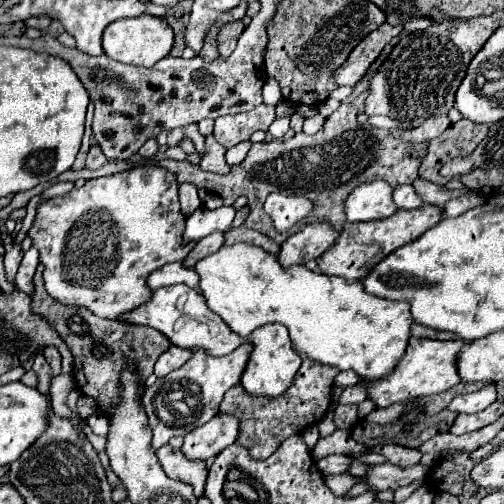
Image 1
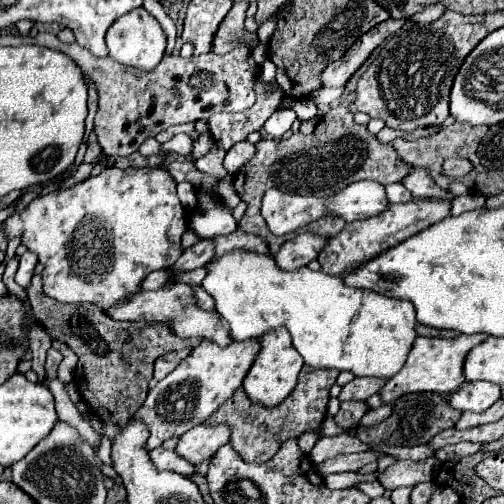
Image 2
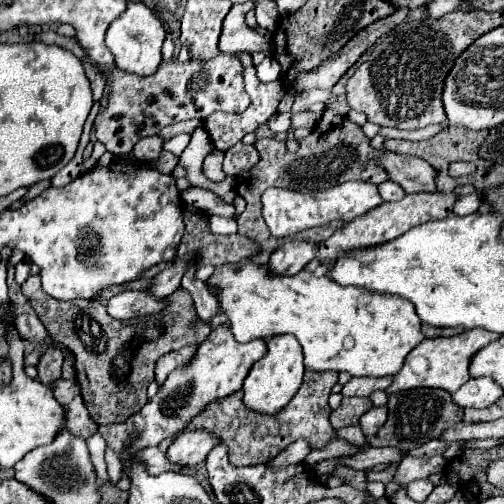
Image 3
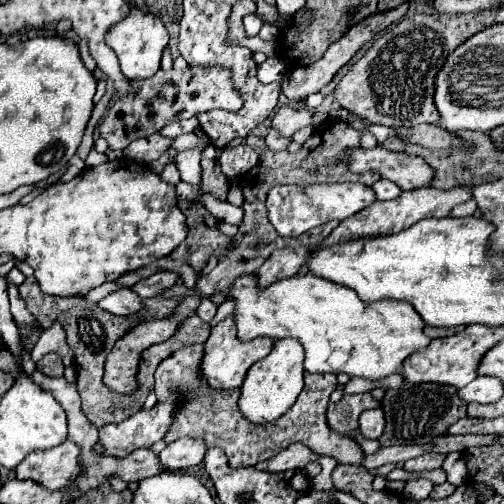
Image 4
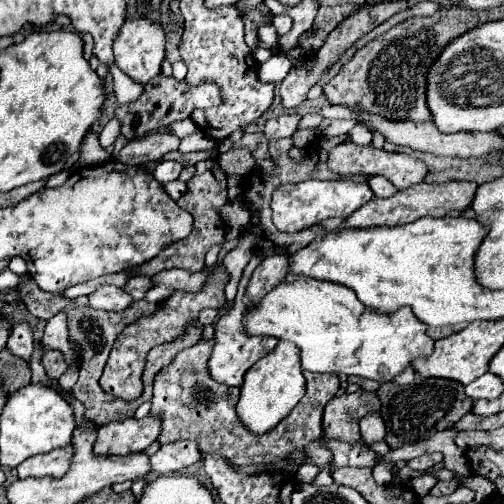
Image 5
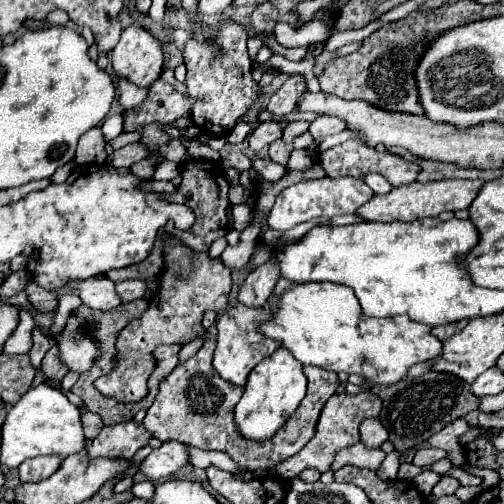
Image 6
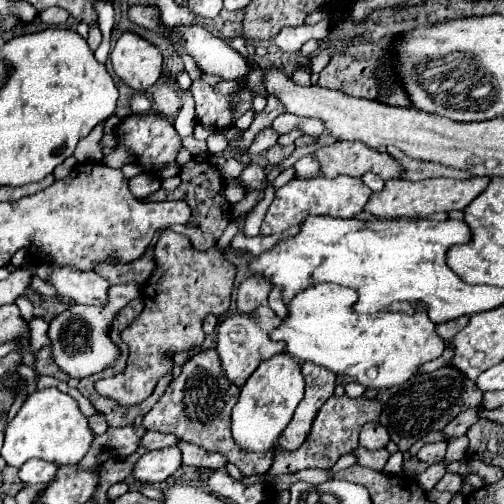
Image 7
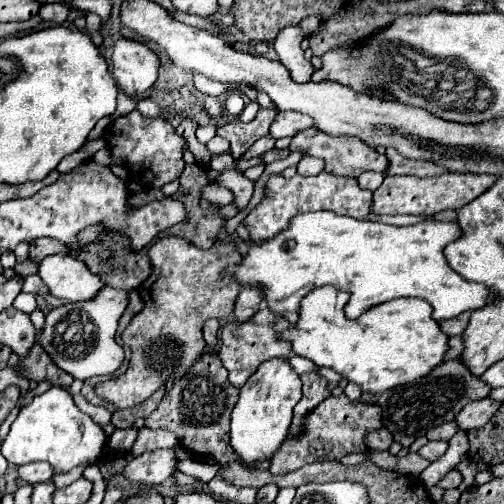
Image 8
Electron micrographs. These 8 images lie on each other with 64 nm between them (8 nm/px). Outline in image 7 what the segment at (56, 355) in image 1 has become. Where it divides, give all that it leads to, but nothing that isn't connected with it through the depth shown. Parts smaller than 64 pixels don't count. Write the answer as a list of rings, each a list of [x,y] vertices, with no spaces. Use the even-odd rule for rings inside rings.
[[[50,346],[42,348],[42,352],[40,352],[36,358],[38,358],[38,374],[54,376],[54,378],[64,380],[64,382],[70,378],[70,376],[68,376],[64,370],[60,370],[58,364],[52,360],[52,350],[50,350]]]

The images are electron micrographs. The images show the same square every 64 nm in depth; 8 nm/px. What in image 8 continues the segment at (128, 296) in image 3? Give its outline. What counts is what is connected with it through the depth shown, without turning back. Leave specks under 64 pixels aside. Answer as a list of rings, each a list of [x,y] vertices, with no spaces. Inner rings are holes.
[[[54,254],[38,264],[38,274],[50,288],[50,294],[70,302],[94,300],[104,282],[92,274],[84,262],[64,254]]]

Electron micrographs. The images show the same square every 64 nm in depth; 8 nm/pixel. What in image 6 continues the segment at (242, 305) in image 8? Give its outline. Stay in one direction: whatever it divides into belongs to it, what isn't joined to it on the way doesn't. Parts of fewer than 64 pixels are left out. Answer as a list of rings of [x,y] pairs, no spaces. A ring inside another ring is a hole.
[[[270,258],[266,264],[262,264],[260,268],[256,268],[246,282],[240,286],[238,292],[238,300],[246,306],[264,306],[268,296],[272,294],[276,282],[280,278],[280,266],[276,264],[274,258]]]

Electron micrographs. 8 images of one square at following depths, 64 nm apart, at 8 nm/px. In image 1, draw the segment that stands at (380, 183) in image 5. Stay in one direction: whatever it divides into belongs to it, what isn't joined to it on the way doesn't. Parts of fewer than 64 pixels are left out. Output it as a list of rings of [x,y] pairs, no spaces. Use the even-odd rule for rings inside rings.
[[[396,186],[394,188],[394,202],[398,208],[420,208],[424,206],[424,200],[416,194],[416,190],[412,186]]]

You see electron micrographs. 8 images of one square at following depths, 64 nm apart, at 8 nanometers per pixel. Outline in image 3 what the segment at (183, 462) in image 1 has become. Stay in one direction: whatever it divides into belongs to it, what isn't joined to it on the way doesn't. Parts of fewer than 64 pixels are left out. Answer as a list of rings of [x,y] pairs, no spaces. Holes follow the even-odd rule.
[[[144,448],[144,450],[140,450],[140,456],[142,456],[142,460],[146,462],[150,474],[162,474],[162,472],[166,472],[166,470],[176,470],[176,472],[180,472],[180,468],[182,468],[182,466],[178,466],[178,464],[172,464],[160,448]]]

